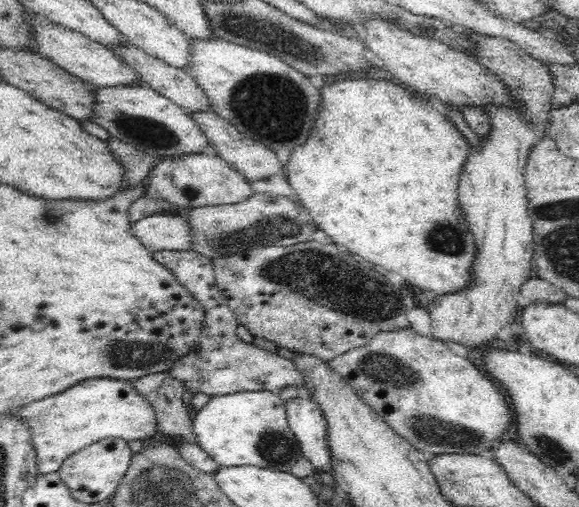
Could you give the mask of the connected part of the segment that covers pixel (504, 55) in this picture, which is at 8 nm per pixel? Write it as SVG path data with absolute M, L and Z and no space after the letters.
M445 20L442 22L468 35L474 43L470 56L507 86L511 96L525 104L523 109L507 105L489 105L482 109L489 118L491 133L468 155L457 188L459 206L469 223L477 251L470 269L472 282L455 293L433 296L433 303L425 305L431 316L431 338L462 343L473 349L495 339L500 329L515 321L519 305L514 302L514 295L526 279L534 276L534 227L528 213L525 168L530 150L537 141L544 139L545 116L553 109L555 86L553 74L544 64L515 42L484 36Z

